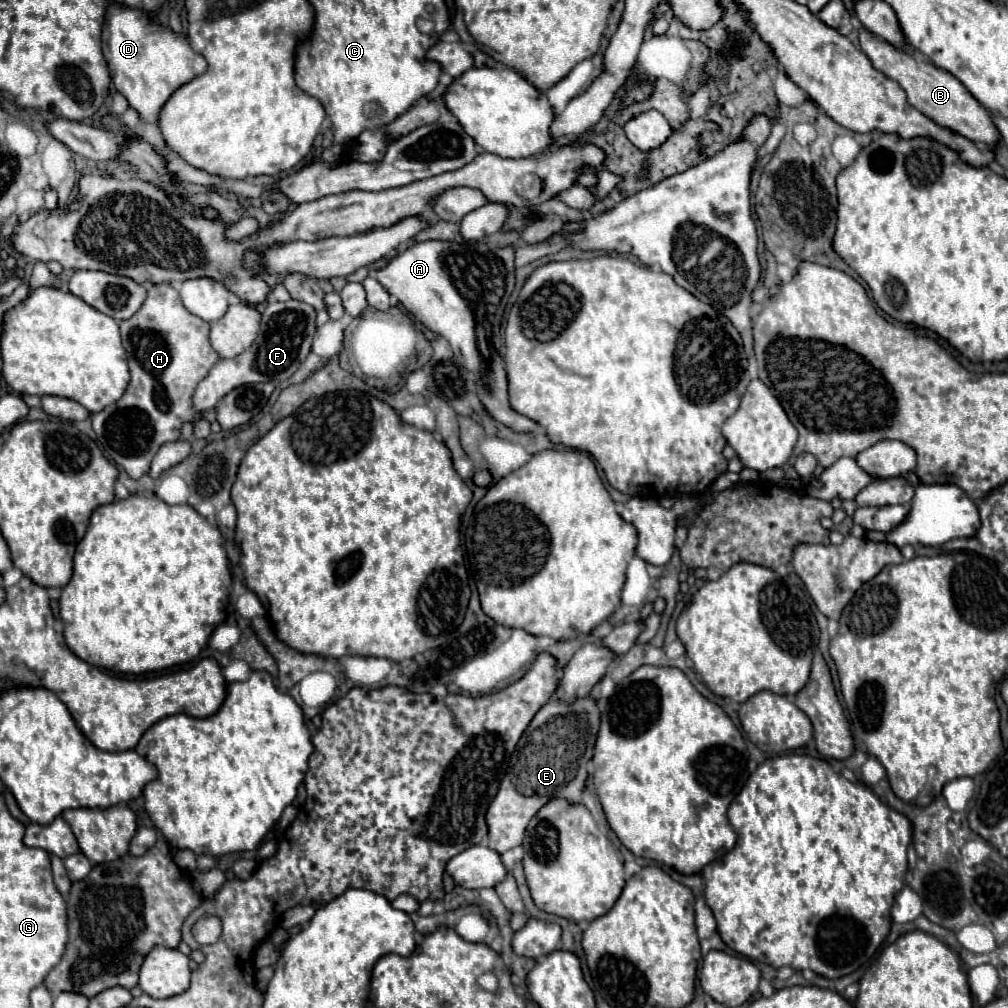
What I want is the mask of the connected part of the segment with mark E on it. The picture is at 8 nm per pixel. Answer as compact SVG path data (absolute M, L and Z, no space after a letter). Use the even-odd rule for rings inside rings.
M590 695L578 697L572 703L564 703L562 699L554 697L534 715L532 723L518 741L512 765L500 781L498 793L490 803L490 809L486 809L486 845L490 849L504 853L522 845L530 817L534 817L534 813L538 813L538 809L546 805L546 801L554 797L562 797L570 803L582 801L582 791L588 779L588 763L592 759L598 727L600 709Z

